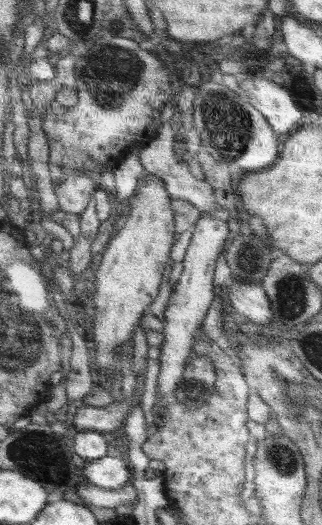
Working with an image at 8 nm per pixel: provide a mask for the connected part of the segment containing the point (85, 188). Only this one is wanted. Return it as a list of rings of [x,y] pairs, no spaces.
[[[85,174],[67,176],[63,182],[54,184],[59,208],[74,214],[82,214],[97,187]]]

